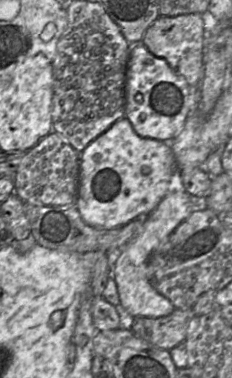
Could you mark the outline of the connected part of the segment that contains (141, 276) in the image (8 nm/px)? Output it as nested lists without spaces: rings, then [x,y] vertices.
[[[174,188],[147,216],[143,217],[141,231],[124,247],[113,267],[113,277],[117,286],[120,304],[131,317],[159,318],[171,314],[175,307],[163,295],[158,293],[149,281],[150,256],[161,248],[173,231],[194,211],[205,210],[206,201],[199,205],[191,205],[191,196],[184,188]]]

